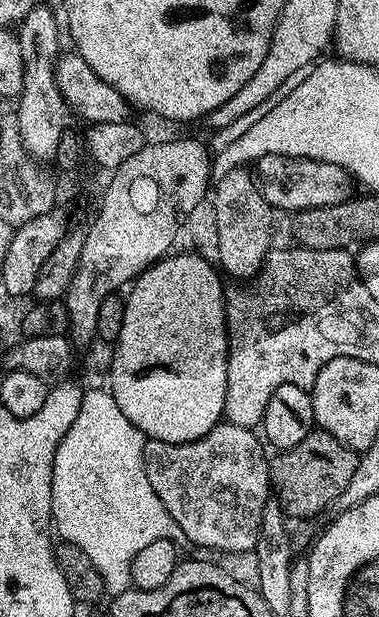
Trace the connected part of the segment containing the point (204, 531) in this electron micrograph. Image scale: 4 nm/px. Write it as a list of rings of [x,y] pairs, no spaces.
[[[223,420],[209,431],[204,438],[194,439],[192,442],[186,443],[170,443],[160,442],[159,440],[149,439],[145,446],[145,470],[148,474],[148,480],[152,485],[152,490],[156,492],[156,496],[160,498],[160,502],[164,503],[164,508],[171,514],[173,520],[181,528],[183,537],[192,543],[210,548],[212,550],[224,550],[226,552],[246,552],[251,553],[258,544],[260,520],[263,517],[264,506],[270,499],[272,489],[270,486],[270,468],[268,456],[265,456],[265,447],[257,433],[253,429],[242,426],[236,426],[234,423]]]

